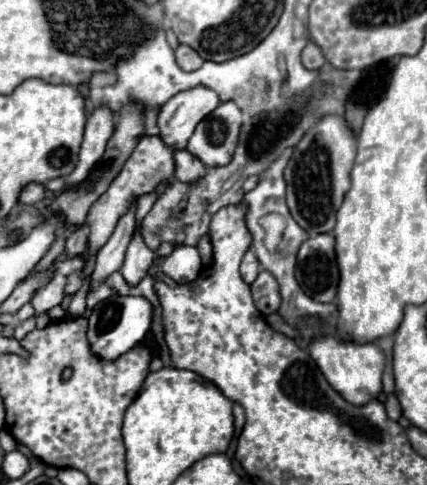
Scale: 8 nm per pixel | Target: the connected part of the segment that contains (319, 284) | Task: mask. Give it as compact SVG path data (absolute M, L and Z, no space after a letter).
M318 234L308 238L298 252L296 280L316 302L332 302L338 288L338 266L334 258L334 236Z

